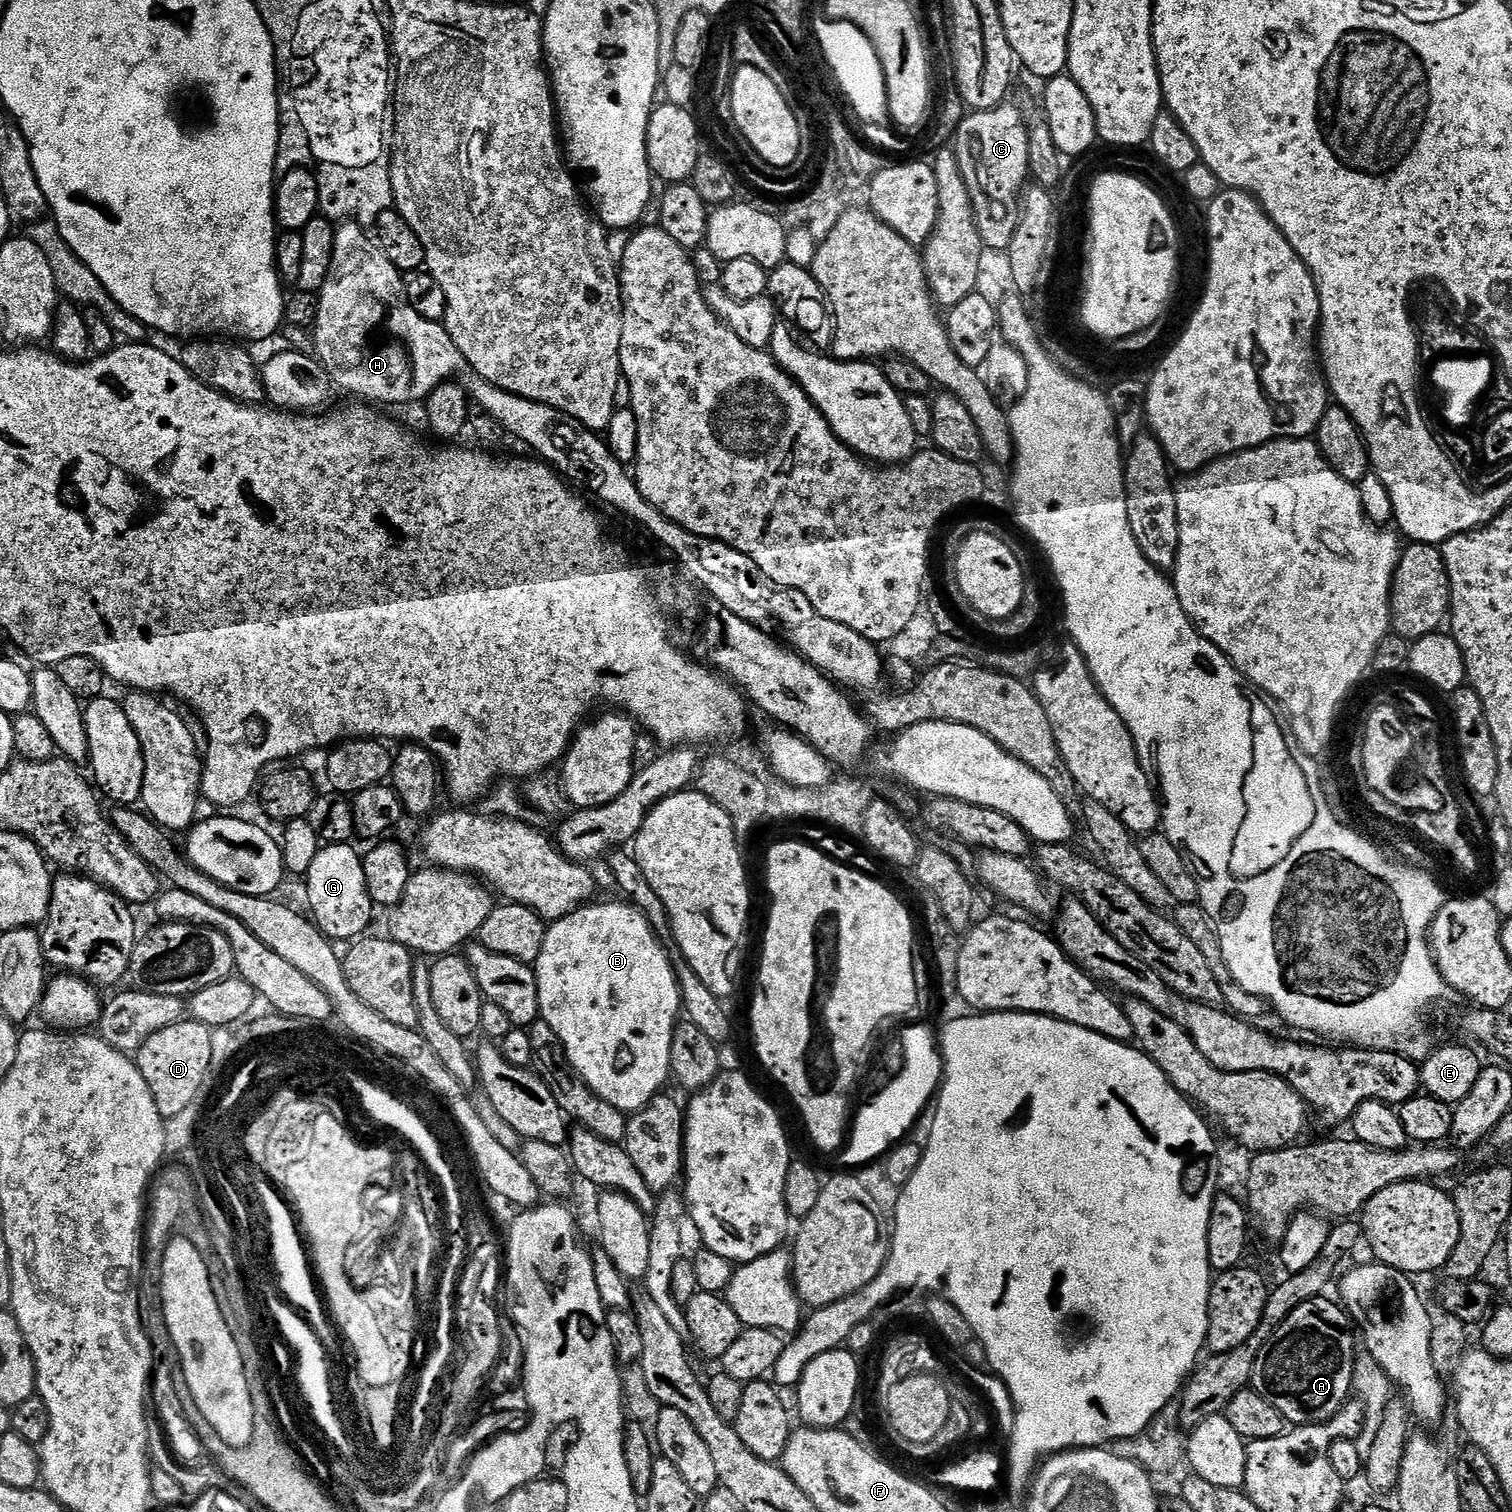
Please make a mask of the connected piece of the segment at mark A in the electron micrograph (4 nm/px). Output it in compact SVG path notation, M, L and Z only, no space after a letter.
M1323 1294L1302 1302L1274 1330L1254 1362L1251 1388L1262 1394L1292 1426L1325 1424L1353 1395L1358 1340L1347 1332L1350 1325L1347 1311L1335 1299L1327 1298Z

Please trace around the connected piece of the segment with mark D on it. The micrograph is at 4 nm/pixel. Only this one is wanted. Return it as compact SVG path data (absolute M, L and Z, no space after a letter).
M185 1018L179 1024L166 1026L166 1030L158 1030L158 1034L151 1036L135 1053L136 1065L150 1090L164 1092L164 1096L154 1096L161 1116L181 1114L186 1106L197 1103L202 1080L210 1075L212 1031L197 1020Z

